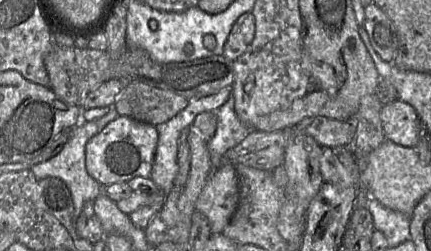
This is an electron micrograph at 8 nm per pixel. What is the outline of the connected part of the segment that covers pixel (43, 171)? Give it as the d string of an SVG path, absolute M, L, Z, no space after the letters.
M110 106L109 112L97 120L81 122L71 129L71 136L63 149L54 157L40 162L30 169L37 178L57 177L69 188L74 204L74 220L81 215L87 202L93 202L102 193L102 185L89 175L85 165L85 149L88 141L99 133L108 123L119 117L119 114Z

